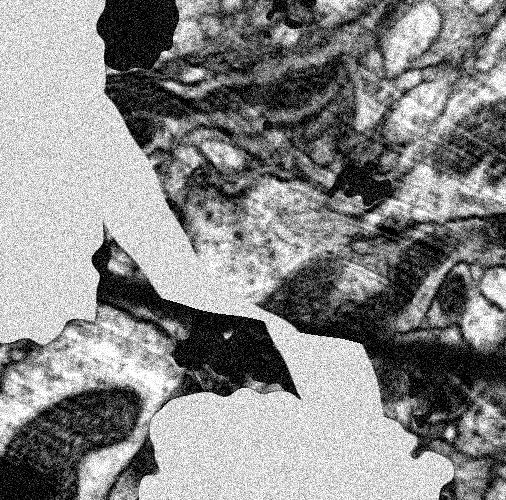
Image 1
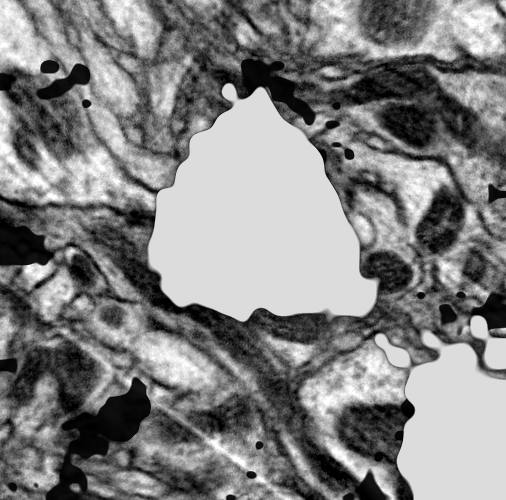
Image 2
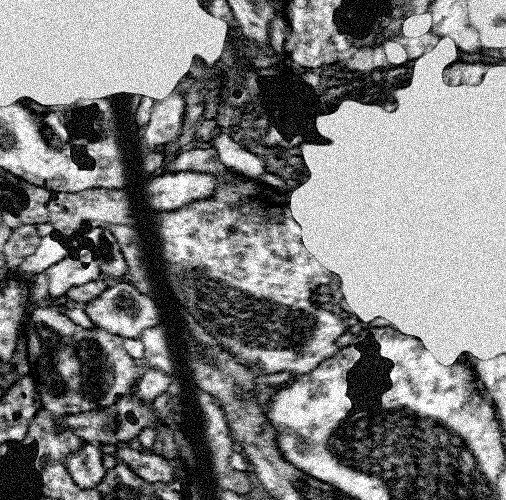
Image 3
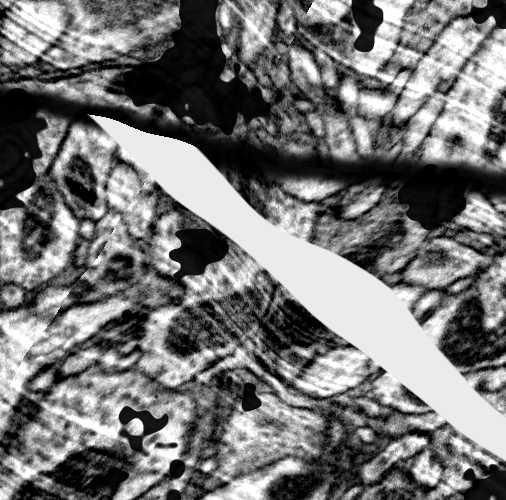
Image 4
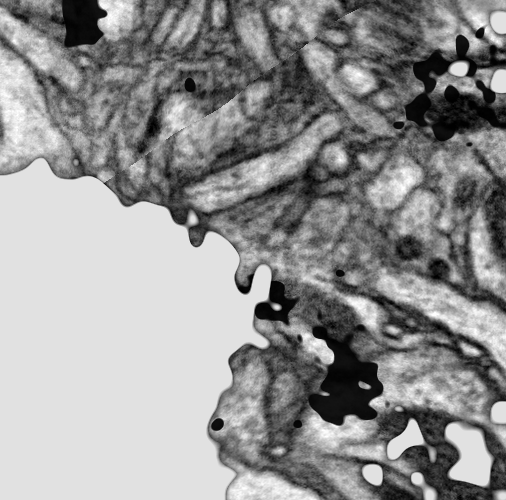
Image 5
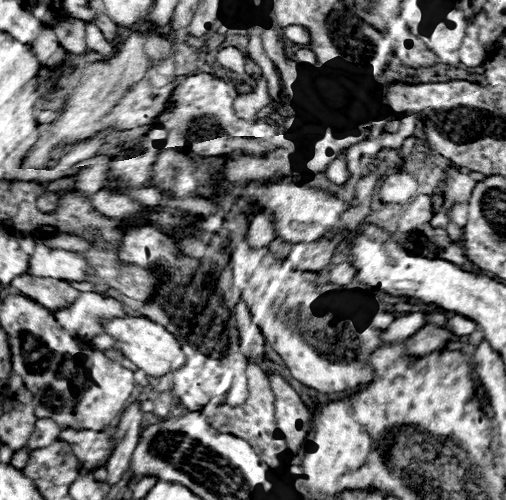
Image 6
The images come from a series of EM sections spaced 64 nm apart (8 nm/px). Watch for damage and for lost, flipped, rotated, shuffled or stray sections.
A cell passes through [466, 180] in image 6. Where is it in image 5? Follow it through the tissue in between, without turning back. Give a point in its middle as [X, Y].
[462, 176]

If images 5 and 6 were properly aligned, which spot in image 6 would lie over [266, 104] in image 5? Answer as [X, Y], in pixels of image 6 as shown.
[254, 112]

